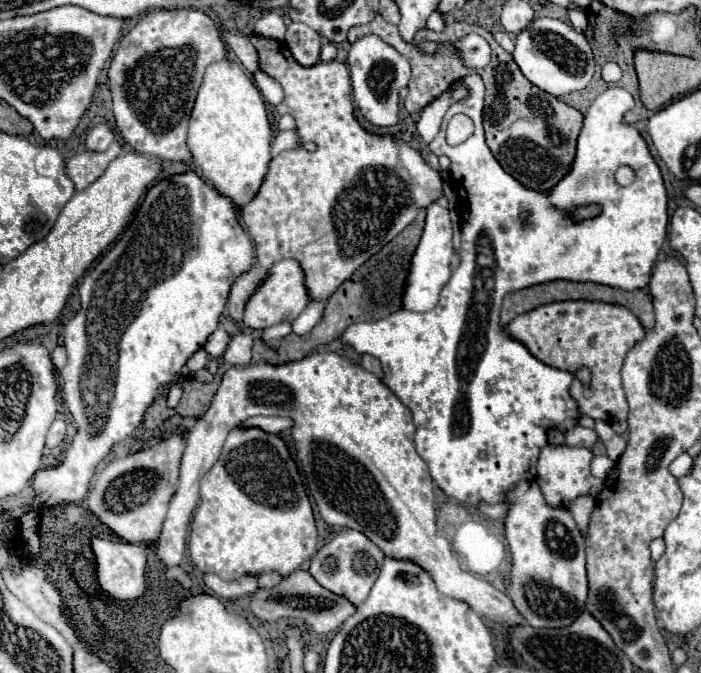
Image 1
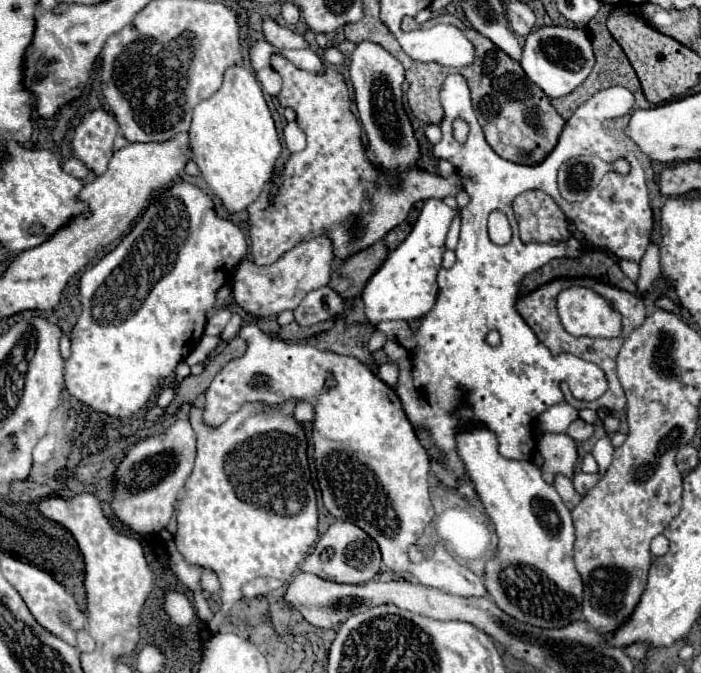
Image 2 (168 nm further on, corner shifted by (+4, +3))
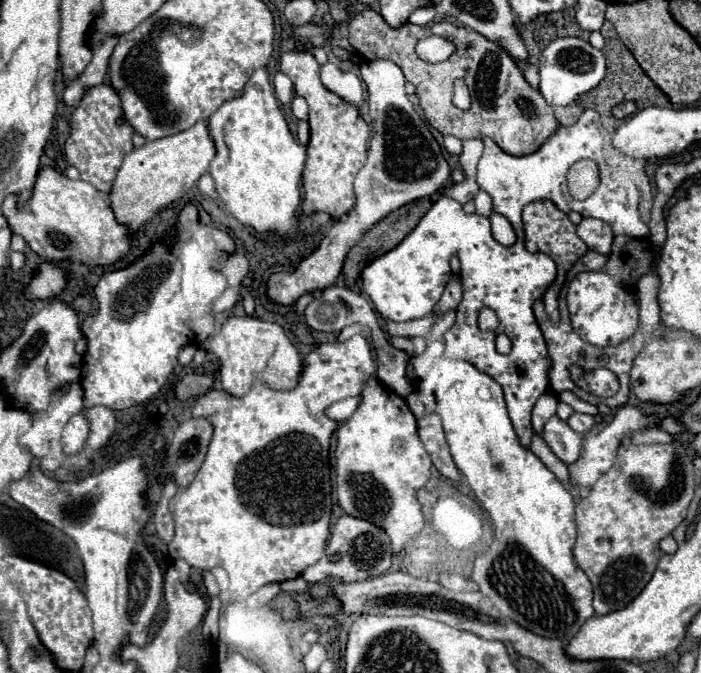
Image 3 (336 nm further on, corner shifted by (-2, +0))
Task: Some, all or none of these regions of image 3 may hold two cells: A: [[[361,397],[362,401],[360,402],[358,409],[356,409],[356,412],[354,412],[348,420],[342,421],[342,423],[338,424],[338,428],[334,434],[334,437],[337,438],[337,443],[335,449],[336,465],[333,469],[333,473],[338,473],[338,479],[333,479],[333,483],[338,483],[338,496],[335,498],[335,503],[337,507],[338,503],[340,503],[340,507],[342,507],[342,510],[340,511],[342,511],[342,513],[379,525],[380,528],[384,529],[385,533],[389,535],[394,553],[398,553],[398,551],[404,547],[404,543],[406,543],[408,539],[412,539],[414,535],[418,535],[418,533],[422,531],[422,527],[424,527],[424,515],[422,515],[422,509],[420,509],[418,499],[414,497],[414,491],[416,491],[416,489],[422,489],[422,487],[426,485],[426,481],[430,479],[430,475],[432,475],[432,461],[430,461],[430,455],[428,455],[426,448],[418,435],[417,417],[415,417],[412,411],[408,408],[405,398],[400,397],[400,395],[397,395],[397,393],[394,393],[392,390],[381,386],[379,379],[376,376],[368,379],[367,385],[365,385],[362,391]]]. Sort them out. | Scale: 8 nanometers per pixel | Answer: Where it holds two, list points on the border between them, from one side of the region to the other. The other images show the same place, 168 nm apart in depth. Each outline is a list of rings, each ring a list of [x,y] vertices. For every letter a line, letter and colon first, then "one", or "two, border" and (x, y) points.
A: one

